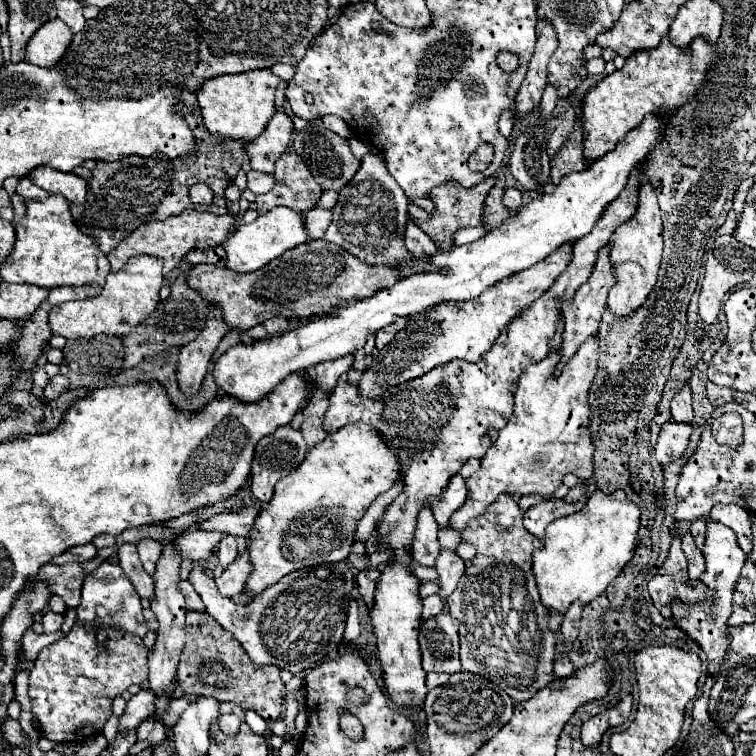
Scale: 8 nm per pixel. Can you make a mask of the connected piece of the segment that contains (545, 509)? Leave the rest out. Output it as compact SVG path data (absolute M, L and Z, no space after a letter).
M584 494L579 502L576 504L568 504L564 500L558 500L558 498L552 498L552 500L544 500L542 504L538 506L532 506L530 510L526 510L524 514L524 526L530 534L534 534L536 538L544 538L544 532L546 532L546 526L562 516L568 516L568 514L574 514L578 512L582 506L587 502L588 495Z

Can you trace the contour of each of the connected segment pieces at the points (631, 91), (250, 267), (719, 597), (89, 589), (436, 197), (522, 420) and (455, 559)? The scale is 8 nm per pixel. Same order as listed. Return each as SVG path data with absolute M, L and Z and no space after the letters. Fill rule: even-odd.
M668 36L654 50L636 52L626 60L626 66L602 78L582 98L582 130L584 130L584 158L594 162L610 152L632 128L636 128L648 112L670 112L684 106L698 90L714 58L714 48L706 40L696 38L692 48L676 48Z
M278 206L262 216L258 216L256 222L252 224L240 224L232 236L224 242L224 250L226 250L226 268L238 272L238 274L246 274L246 272L254 272L262 266L266 266L270 260L278 258L280 254L284 254L286 250L296 248L298 244L304 244L306 238L306 228L304 228L304 218L286 208L286 206Z
M708 518L708 530L706 530L706 542L702 546L702 554L706 558L706 570L700 576L700 582L708 586L708 594L698 604L686 604L682 600L672 600L672 618L674 626L678 630L684 630L708 656L708 662L722 662L726 648L728 648L728 626L726 620L732 614L732 594L736 590L736 582L740 578L740 570L746 562L744 552L736 544L736 534L726 528L724 524L718 524Z
M110 556L108 560L104 560L94 572L90 572L84 580L82 586L82 600L76 608L78 618L84 622L94 622L98 624L98 642L104 644L106 640L106 626L122 626L124 630L143 637L148 632L148 627L144 616L142 616L142 606L140 606L140 596L138 592L132 588L132 582L128 580L128 576L124 576L120 564L118 564L118 556Z
M494 178L482 180L476 188L460 188L460 184L436 186L436 188L432 188L432 192L428 192L428 198L434 202L436 210L430 214L430 220L426 220L426 222L414 220L414 224L432 238L432 242L438 246L438 250L448 250L448 248L452 248L452 234L458 228L482 226L484 200L486 200L486 194L490 192L492 186L494 186Z
M596 334L578 348L576 356L564 366L558 378L554 376L554 368L560 362L560 352L554 350L544 360L524 368L514 394L514 414L498 432L498 440L480 460L480 470L466 478L468 500L452 514L450 528L462 532L468 522L484 514L500 494L534 492L540 496L552 496L566 474L576 474L580 480L592 478L594 444L590 436L588 392L598 372L598 356Z
M440 550L434 568L440 576L440 598L448 598L456 590L458 578L466 570L464 560L454 550Z

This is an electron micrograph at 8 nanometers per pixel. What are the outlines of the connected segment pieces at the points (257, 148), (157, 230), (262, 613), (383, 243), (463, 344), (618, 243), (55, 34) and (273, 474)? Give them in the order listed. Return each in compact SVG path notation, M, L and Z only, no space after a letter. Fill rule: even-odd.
M276 112L268 122L266 130L246 146L252 170L268 174L274 172L274 160L288 150L292 134L294 134L292 118L284 112Z
M188 210L188 212L182 212L178 216L170 216L162 222L148 222L148 224L142 224L140 228L136 228L132 234L128 234L116 250L112 250L108 254L108 262L112 266L112 272L118 272L126 260L134 254L148 254L148 256L154 256L154 258L160 258L164 260L164 268L162 268L162 274L168 274L170 270L174 270L180 260L194 248L200 248L200 250L206 250L206 248L212 248L212 246L218 246L222 244L230 232L232 232L232 226L234 226L234 214L226 214L226 216L214 216L210 212L196 212L196 210Z
M346 560L304 568L280 578L276 584L272 584L272 588L256 596L248 606L238 606L230 598L222 596L214 580L202 572L202 564L198 562L190 572L190 584L206 604L206 612L224 630L234 634L254 664L274 664L278 668L290 670L292 674L300 674L338 652L346 626L354 576L356 572Z
M366 154L356 176L340 190L338 204L332 208L332 222L324 240L344 248L364 264L404 266L410 262L410 252L404 246L404 232L408 222L408 198L390 176L380 156Z
M564 244L564 248L556 248L556 252L548 256L548 260L542 260L532 268L506 276L504 280L496 282L492 288L486 288L486 292L482 292L476 300L444 302L432 306L420 316L410 316L408 326L402 332L398 332L396 338L376 354L372 366L362 374L358 382L360 396L376 400L388 388L424 376L436 366L448 364L452 360L466 360L466 362L480 360L492 348L496 336L510 324L510 320L516 318L526 306L534 304L568 268L570 260L572 260L572 246Z
M642 184L638 212L632 220L628 220L620 228L616 228L612 244L614 244L614 248L610 252L610 260L612 260L618 282L610 288L608 308L610 308L610 312L614 312L616 318L626 320L638 308L644 306L646 298L650 296L652 288L656 286L660 260L662 260L662 220L660 220L658 200L656 200L654 188L650 184Z
M50 20L28 42L26 60L42 68L54 68L72 42L72 36L72 30L62 20Z
M282 426L276 432L264 436L254 450L254 460L252 460L252 470L250 470L250 490L254 494L254 498L258 498L260 502L270 502L270 498L274 496L274 486L280 478L288 476L290 472L294 472L304 456L308 452L306 440L302 436L300 430L294 430L290 426Z

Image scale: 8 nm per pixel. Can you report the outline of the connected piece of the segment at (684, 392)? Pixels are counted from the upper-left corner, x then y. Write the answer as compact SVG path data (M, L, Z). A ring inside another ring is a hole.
M684 386L672 400L672 422L692 422L692 392Z

